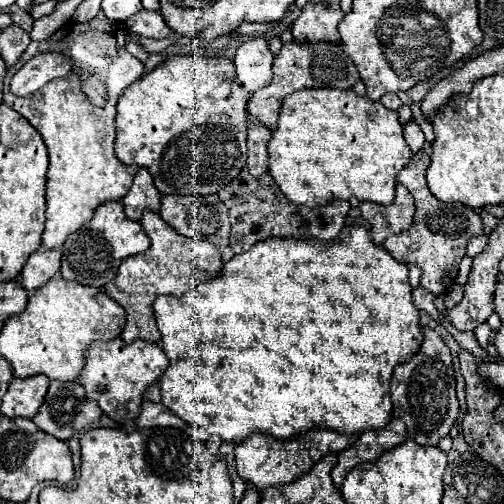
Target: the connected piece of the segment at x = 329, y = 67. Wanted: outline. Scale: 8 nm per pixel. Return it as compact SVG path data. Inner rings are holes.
M284 44L282 50L278 52L278 56L274 58L274 66L272 66L272 82L264 88L260 88L258 92L254 92L248 100L248 114L254 116L256 120L260 120L270 132L274 132L276 122L278 122L278 112L282 106L282 100L296 92L296 90L304 90L304 88L338 88L338 90L346 90L352 88L354 82L360 80L356 66L352 62L348 62L348 56L344 56L342 48L338 44Z

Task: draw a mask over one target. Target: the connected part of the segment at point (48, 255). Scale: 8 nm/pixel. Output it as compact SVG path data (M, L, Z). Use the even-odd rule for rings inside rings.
M40 250L28 258L28 264L22 270L22 286L28 292L44 286L52 276L60 276L60 252L58 250Z

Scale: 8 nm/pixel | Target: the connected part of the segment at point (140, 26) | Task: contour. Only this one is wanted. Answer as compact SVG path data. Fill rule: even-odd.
M140 10L134 16L130 16L126 20L126 26L130 32L140 34L144 38L166 38L170 36L170 28L166 26L164 18L156 12L148 12L148 10Z

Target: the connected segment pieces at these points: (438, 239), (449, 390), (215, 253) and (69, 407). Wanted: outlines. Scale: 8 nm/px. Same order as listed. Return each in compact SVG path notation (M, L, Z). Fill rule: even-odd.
M420 150L412 156L410 164L398 174L398 182L404 184L410 194L414 196L416 212L414 212L414 224L408 232L400 234L396 238L396 244L384 244L384 248L390 252L390 256L396 262L402 264L416 264L422 268L422 280L420 286L430 290L434 296L446 294L448 288L454 286L460 260L466 254L466 244L472 236L484 234L480 214L476 214L472 208L464 204L440 204L432 192L426 186L426 168L430 158Z
M422 328L424 342L420 352L412 356L410 362L396 366L392 374L392 420L382 430L362 432L358 440L344 452L338 454L334 468L334 484L342 486L346 472L360 462L372 462L384 450L392 450L404 440L416 440L420 446L436 446L442 438L448 436L452 424L458 420L458 398L456 398L456 378L452 372L452 354L436 330Z
M144 212L140 224L152 242L150 250L140 256L130 256L128 260L124 260L118 268L116 278L106 288L106 294L112 300L116 300L128 314L128 324L122 332L122 340L126 344L138 338L144 342L160 340L160 330L156 326L154 308L152 308L156 296L160 294L184 296L194 286L196 272L200 272L200 282L208 276L220 276L222 272L220 250L214 244L208 244L204 240L202 242L188 240L188 236L172 232L172 228L168 228L168 224L164 224L164 220L160 220L160 216L154 212Z
M52 380L46 402L42 404L34 422L54 438L66 442L80 430L90 428L102 416L96 402L90 402L80 384L64 384Z

